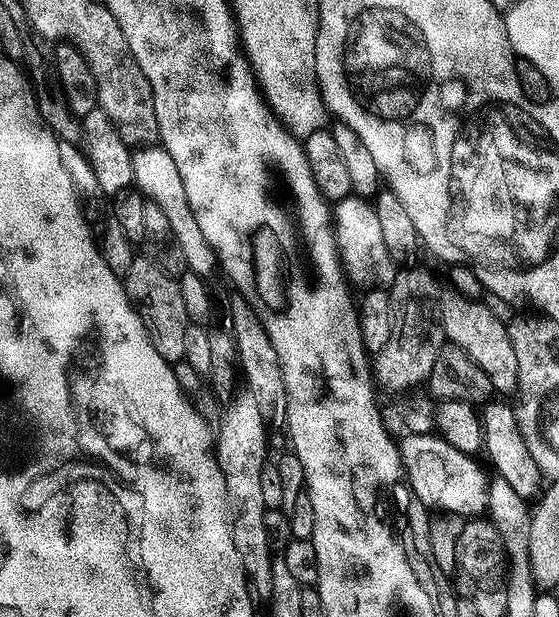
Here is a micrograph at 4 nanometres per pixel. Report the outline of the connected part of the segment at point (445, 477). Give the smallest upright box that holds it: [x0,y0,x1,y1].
[398,433,489,518]

